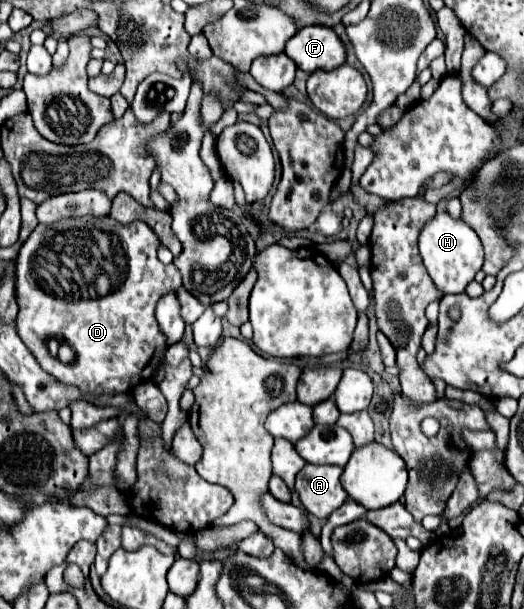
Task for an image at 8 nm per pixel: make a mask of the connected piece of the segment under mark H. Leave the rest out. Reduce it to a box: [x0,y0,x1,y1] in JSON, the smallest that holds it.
[420,213,482,295]

